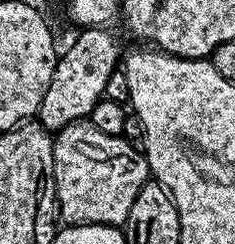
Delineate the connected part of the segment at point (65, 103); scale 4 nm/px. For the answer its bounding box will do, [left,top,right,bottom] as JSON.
[38,27,122,131]

